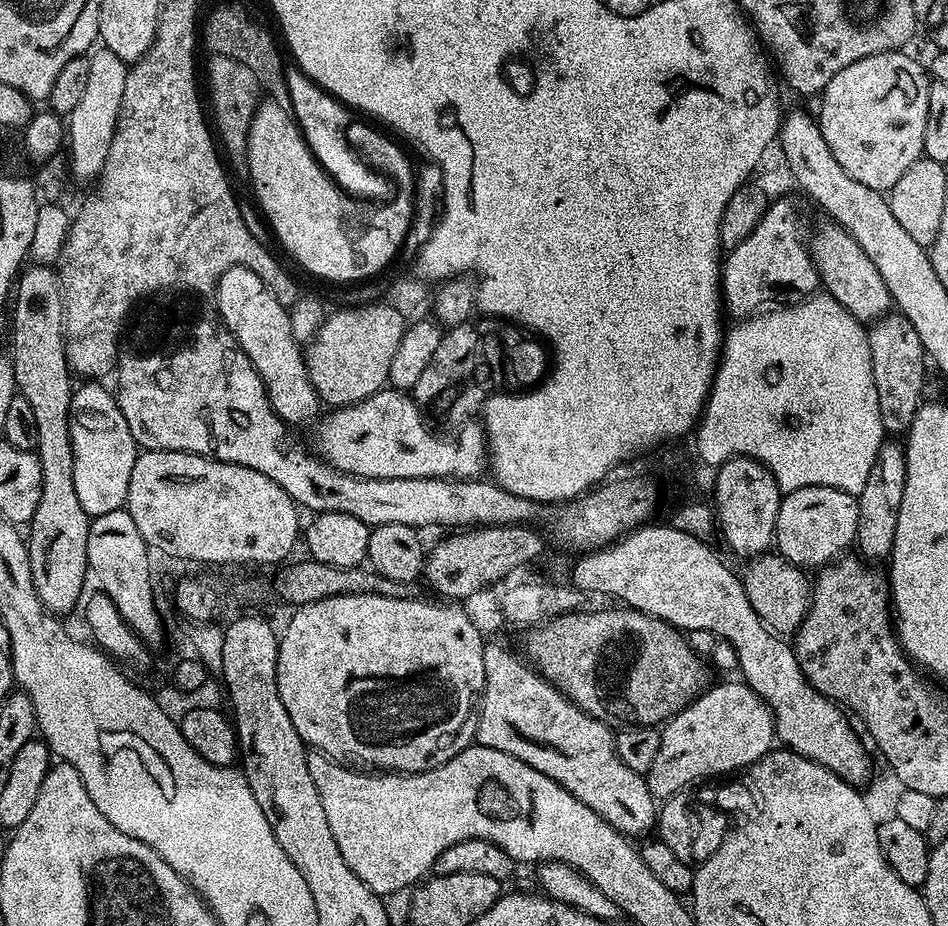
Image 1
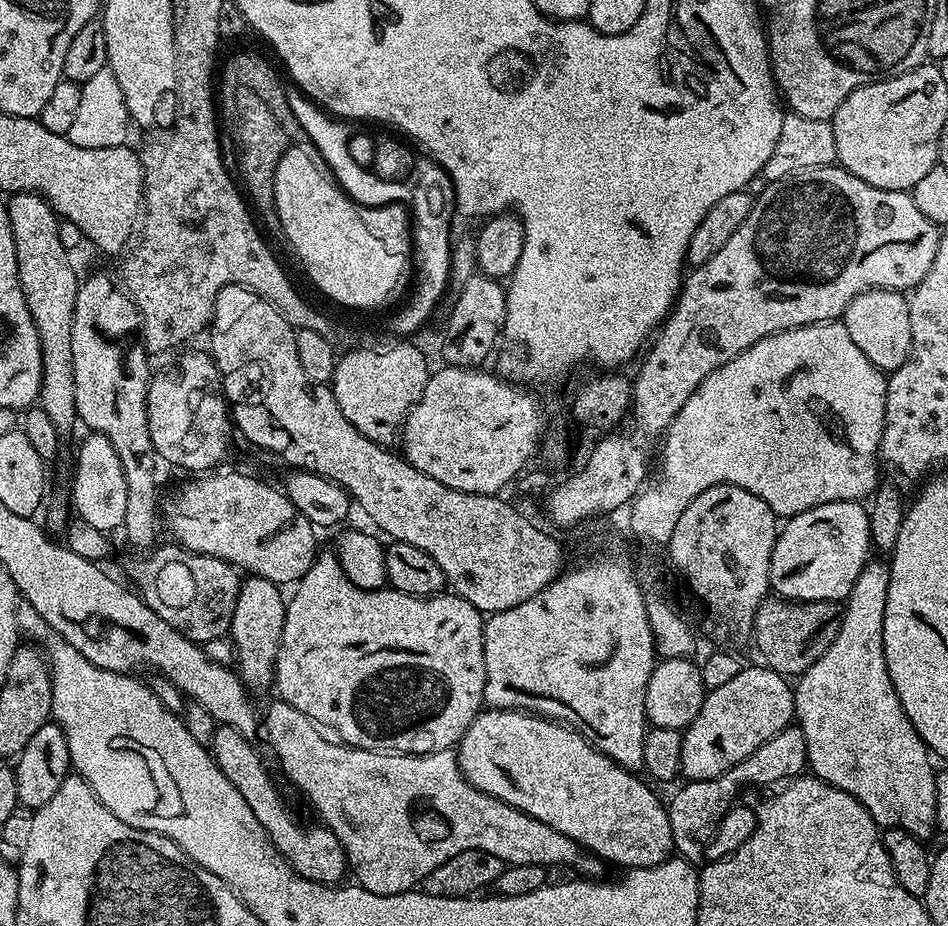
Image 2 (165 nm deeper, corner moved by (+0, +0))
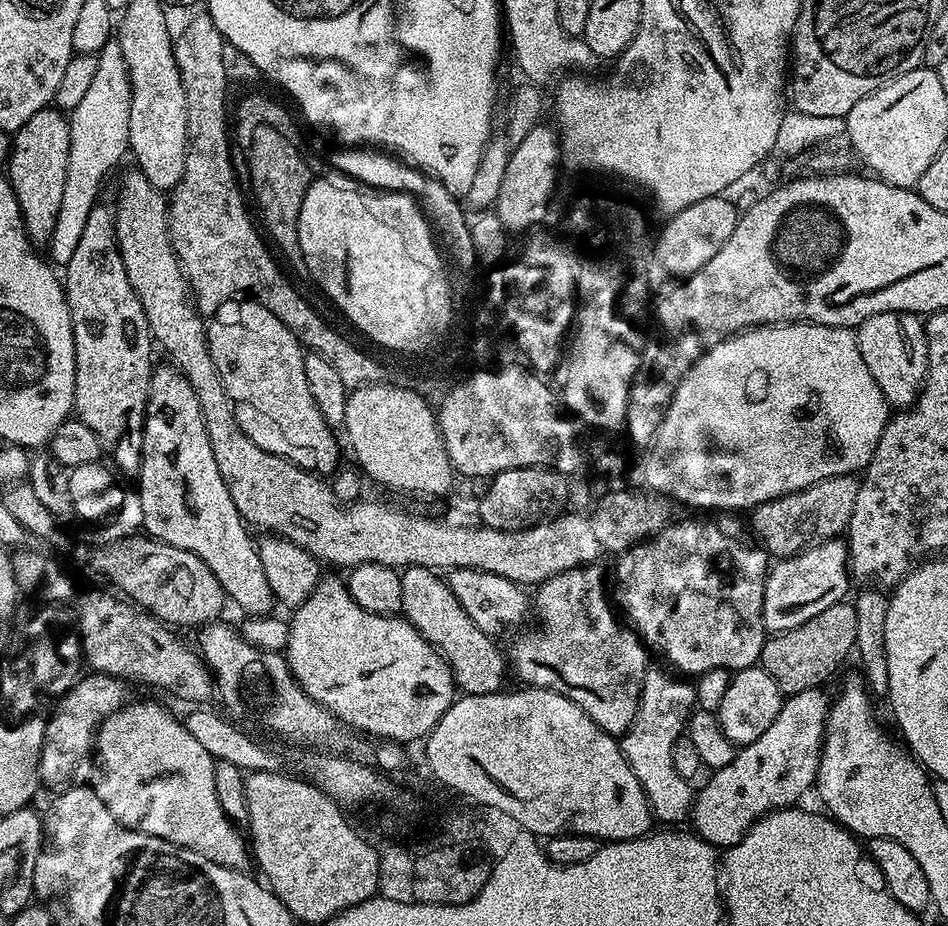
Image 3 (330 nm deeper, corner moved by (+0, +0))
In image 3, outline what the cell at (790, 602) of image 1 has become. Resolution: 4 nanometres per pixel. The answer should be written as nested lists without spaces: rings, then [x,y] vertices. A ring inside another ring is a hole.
[[[855,603],[826,606],[826,610],[814,614],[810,622],[802,622],[802,626],[794,626],[794,630],[769,635],[760,651],[758,664],[770,674],[770,678],[774,678],[774,682],[778,682],[781,693],[797,696],[802,690],[827,685],[827,680],[843,666],[844,659],[853,655],[857,634]]]

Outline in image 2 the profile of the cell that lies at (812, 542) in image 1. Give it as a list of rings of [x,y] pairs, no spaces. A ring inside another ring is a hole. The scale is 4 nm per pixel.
[[[859,500],[826,502],[789,516],[776,533],[770,558],[769,589],[782,600],[843,602],[868,563],[871,548],[868,508]]]

